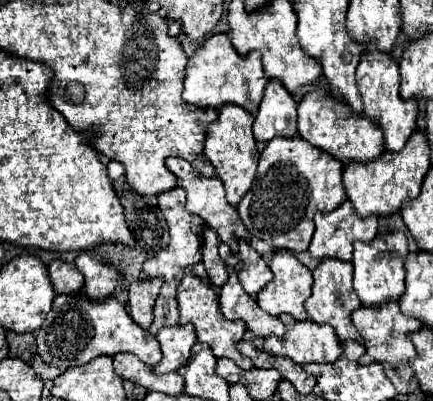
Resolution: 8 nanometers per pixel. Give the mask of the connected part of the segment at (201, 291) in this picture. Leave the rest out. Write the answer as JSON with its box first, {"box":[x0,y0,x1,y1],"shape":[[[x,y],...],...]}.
{"box":[177,271,253,369],"shape":[[[187,271],[187,275],[181,279],[179,287],[177,287],[177,301],[179,301],[179,323],[193,323],[195,329],[197,329],[197,339],[201,343],[207,343],[215,357],[229,357],[233,359],[239,367],[243,369],[251,369],[253,363],[249,357],[243,357],[239,351],[237,351],[237,343],[243,339],[243,333],[245,333],[245,323],[243,321],[229,321],[225,319],[225,315],[221,313],[221,307],[219,307],[219,299],[217,299],[217,293],[213,291],[213,287],[205,281],[201,281],[197,275],[193,275],[191,271]]]}

